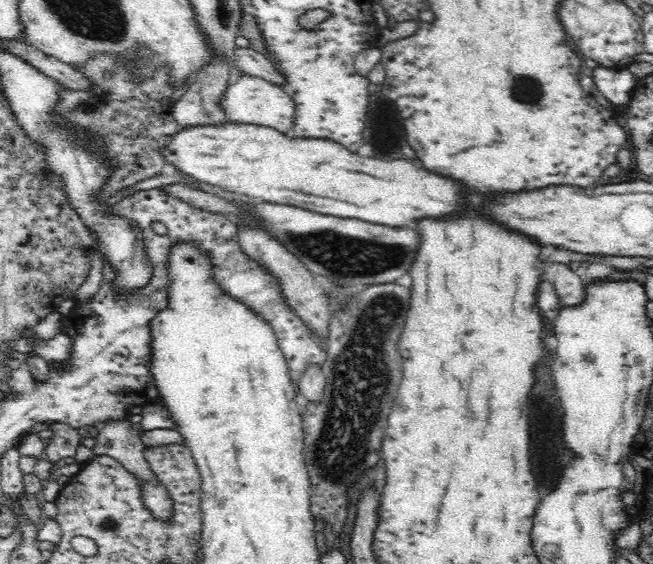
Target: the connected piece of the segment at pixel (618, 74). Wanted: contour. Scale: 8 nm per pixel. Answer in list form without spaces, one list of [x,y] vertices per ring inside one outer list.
[[[599,65],[590,70],[590,76],[596,88],[614,105],[628,103],[630,90],[636,81],[626,68],[610,69]]]

